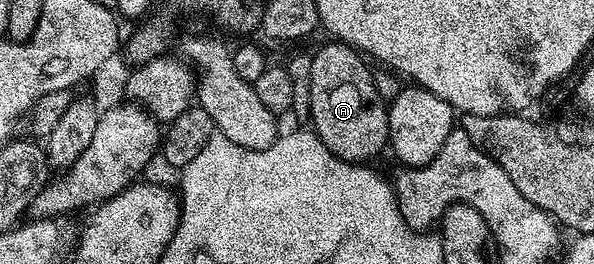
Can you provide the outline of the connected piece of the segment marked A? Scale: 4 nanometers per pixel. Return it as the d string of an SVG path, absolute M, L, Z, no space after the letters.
M330 40L327 46L320 47L318 51L314 50L312 55L309 121L312 123L314 133L342 161L355 164L369 163L374 160L370 158L376 157L382 149L384 151L387 149L390 133L388 132L388 116L386 115L388 106L376 92L371 67L366 67L367 59L353 46L348 46L341 40Z

